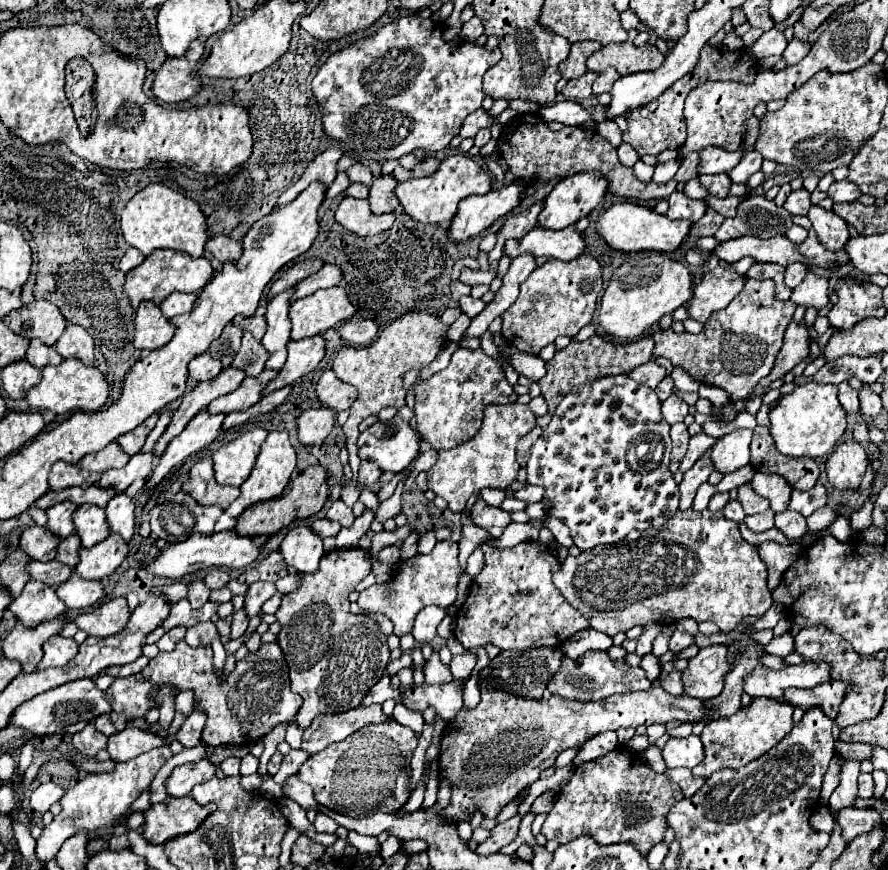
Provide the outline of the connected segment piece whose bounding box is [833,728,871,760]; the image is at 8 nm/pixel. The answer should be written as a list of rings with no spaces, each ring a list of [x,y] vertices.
[[[833,728],[833,732],[835,732],[835,750],[837,750],[837,754],[843,754],[843,756],[847,756],[847,758],[857,758],[857,760],[865,760],[865,758],[871,758],[871,746],[867,744],[867,746],[861,746],[861,744],[851,744],[851,742],[843,742],[841,738],[839,738],[839,734],[841,734],[841,728]]]

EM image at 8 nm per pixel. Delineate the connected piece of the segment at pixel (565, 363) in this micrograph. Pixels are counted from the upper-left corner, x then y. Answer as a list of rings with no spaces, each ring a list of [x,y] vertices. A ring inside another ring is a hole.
[[[591,336],[585,342],[571,342],[567,348],[557,350],[555,356],[547,362],[547,374],[539,380],[541,396],[549,404],[549,414],[555,412],[557,404],[563,400],[563,396],[567,392],[571,392],[571,388],[581,386],[581,384],[591,382],[591,380],[599,380],[603,376],[629,374],[637,366],[649,362],[651,354],[653,354],[653,338],[651,336],[645,336],[645,338],[637,340],[637,342],[619,344],[619,346],[613,344],[613,342],[603,340],[601,336]]]

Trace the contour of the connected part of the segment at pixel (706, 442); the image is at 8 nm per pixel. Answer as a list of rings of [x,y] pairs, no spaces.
[[[703,432],[697,434],[697,436],[691,436],[691,440],[689,440],[689,448],[687,448],[687,454],[685,454],[685,458],[681,460],[679,470],[681,470],[681,472],[687,472],[689,468],[693,468],[693,464],[695,464],[697,458],[703,454],[703,450],[707,450],[709,446],[713,446],[713,442],[715,442],[715,438],[703,434]]]

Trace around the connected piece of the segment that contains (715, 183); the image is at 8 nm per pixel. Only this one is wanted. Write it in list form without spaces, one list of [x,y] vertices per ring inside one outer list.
[[[713,174],[713,176],[699,176],[699,182],[701,186],[717,196],[717,198],[725,198],[727,192],[729,192],[729,186],[731,186],[731,178],[727,174]]]

